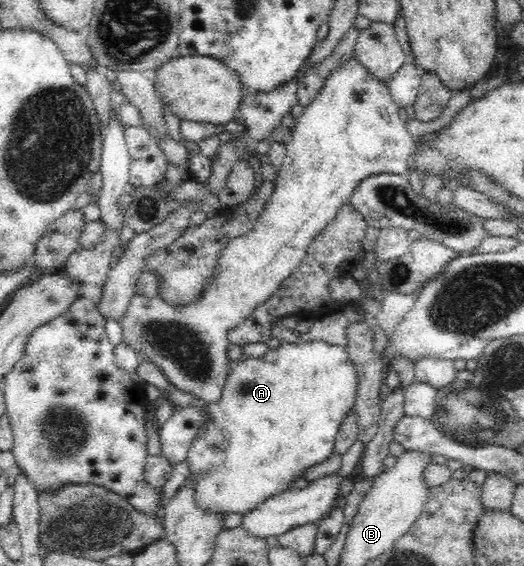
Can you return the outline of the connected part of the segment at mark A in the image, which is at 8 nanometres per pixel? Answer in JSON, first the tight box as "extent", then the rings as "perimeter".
{"extent":[186,340,360,514],"perimeter":[[[305,340],[295,343],[281,341],[276,349],[268,349],[257,358],[240,360],[227,374],[222,398],[216,403],[207,404],[207,408],[209,408],[209,420],[199,431],[193,448],[190,448],[188,457],[186,458],[189,461],[188,463],[190,463],[190,476],[193,476],[195,482],[197,482],[196,503],[198,503],[198,507],[204,509],[204,511],[208,511],[208,513],[212,511],[212,513],[228,514],[231,512],[240,512],[246,514],[257,504],[263,503],[271,495],[280,494],[280,492],[290,489],[290,486],[304,472],[308,471],[308,468],[324,462],[325,459],[328,459],[334,453],[334,444],[342,422],[355,409],[359,386],[360,375],[358,375],[358,369],[354,368],[354,363],[347,356],[347,347],[332,344],[326,342],[326,340]]]}

